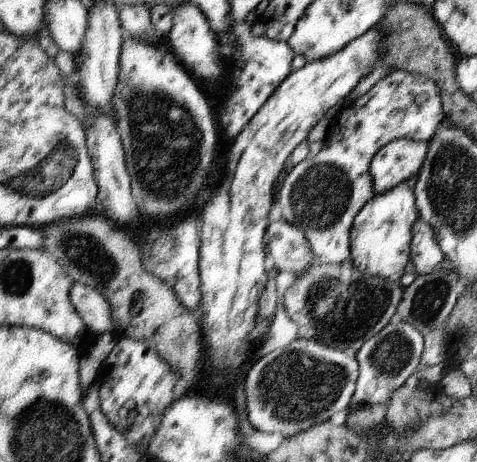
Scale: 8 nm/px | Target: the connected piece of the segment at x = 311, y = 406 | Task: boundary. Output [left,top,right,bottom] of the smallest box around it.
[246,337,359,439]

